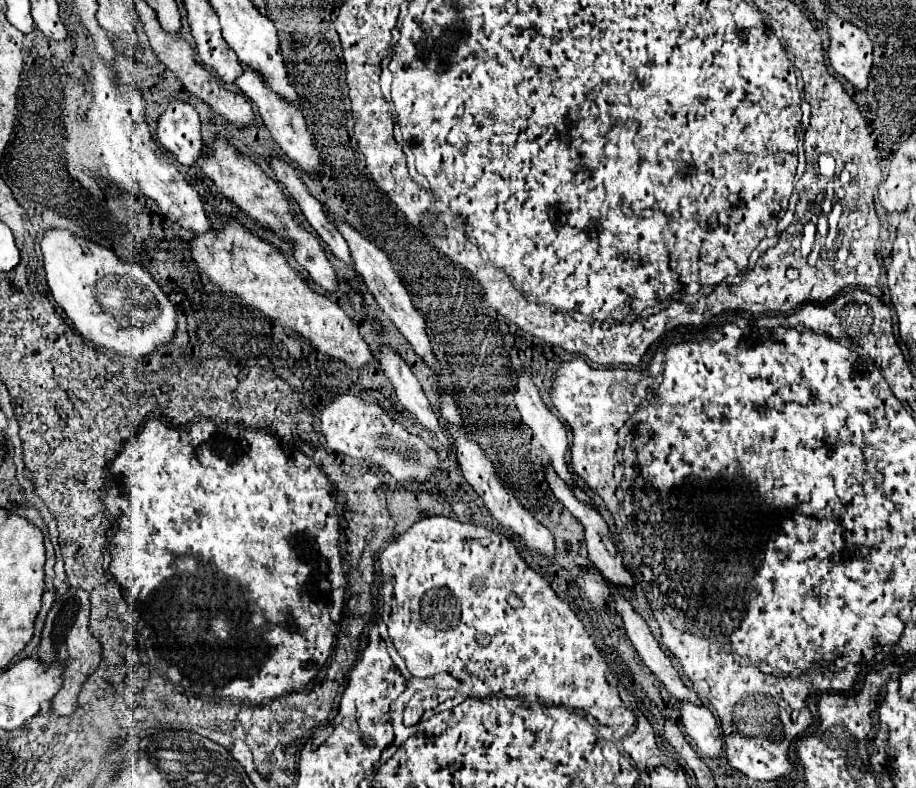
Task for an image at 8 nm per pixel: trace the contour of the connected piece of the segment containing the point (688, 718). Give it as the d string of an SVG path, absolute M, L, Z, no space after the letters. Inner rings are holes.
M681 701L681 723L685 727L687 737L695 741L699 751L707 757L717 757L721 753L721 735L715 723L713 713L705 705L695 705L689 701Z

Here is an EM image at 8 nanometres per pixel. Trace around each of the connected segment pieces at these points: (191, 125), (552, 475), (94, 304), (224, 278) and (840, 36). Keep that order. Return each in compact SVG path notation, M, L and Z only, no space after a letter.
M171 101L169 109L159 117L159 127L157 127L157 141L183 165L183 167L193 167L197 159L201 157L203 151L203 139L201 139L201 123L199 115L193 105L181 103L181 101Z
M545 465L545 481L549 483L553 495L555 495L555 497L557 497L557 499L567 507L567 511L569 511L569 513L571 513L571 515L573 515L573 517L583 525L583 529L585 529L585 543L587 543L589 559L593 561L593 565L603 573L603 577L605 577L607 581L613 581L613 583L617 583L619 587L621 587L621 585L625 585L625 587L633 587L633 579L631 579L629 571L623 567L623 563L621 563L621 557L619 557L619 553L617 553L617 549L615 549L615 545L613 545L611 531L609 531L605 519L601 517L601 513L599 513L593 505L579 501L579 499L575 497L575 493L573 493L571 485L565 483L563 479L559 479L551 465Z
M47 229L41 251L51 295L87 343L145 359L163 343L173 341L175 307L141 265L121 261L113 251L79 239L67 229Z
M237 221L223 225L221 231L215 229L195 237L191 243L191 253L199 269L203 269L215 285L219 285L223 291L239 295L245 303L261 309L267 317L291 327L301 337L313 341L317 349L329 357L335 357L353 369L375 361L367 343L359 335L357 323L337 303L311 291L301 275L287 265L281 251L245 231Z
M827 9L829 25L829 61L833 69L847 79L855 91L865 93L869 83L869 73L873 65L873 43L867 33Z

